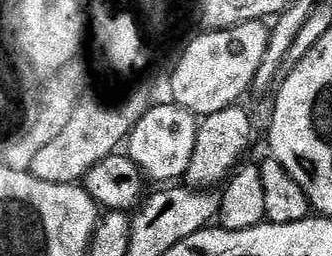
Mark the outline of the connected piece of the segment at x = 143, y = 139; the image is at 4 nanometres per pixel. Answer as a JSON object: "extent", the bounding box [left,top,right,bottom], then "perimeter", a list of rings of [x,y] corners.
{"extent":[125,104,197,184],"perimeter":[[[156,104],[148,110],[147,115],[131,129],[131,136],[125,143],[125,154],[128,158],[141,169],[142,173],[148,179],[156,178],[157,181],[163,182],[159,184],[171,184],[174,178],[182,179],[187,170],[187,165],[190,162],[190,157],[193,156],[195,135],[197,129],[196,115],[189,110],[184,110],[178,104],[170,104],[171,106],[162,106]]]}

